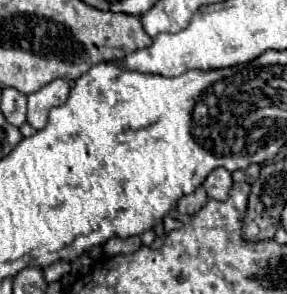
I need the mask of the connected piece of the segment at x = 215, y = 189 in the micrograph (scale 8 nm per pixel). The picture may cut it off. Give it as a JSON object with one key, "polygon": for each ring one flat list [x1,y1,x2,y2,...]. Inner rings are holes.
{"polygon":[[216,168,204,180,204,188,208,192,208,198,226,200,230,194,230,188,232,188,232,174,226,168]]}

